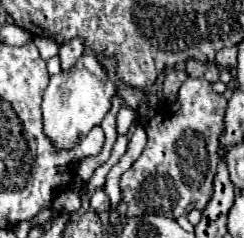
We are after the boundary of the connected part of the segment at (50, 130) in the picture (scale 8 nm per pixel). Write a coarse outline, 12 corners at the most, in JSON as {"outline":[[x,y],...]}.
{"outline":[[93,53],[51,77],[45,135],[77,145],[109,113],[117,87]]}

